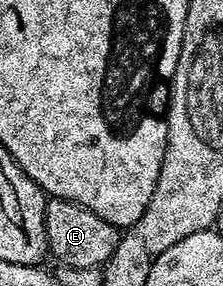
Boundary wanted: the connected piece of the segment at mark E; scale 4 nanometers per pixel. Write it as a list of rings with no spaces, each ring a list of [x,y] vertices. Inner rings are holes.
[[[54,196],[47,201],[44,208],[44,232],[46,233],[46,249],[54,254],[55,263],[72,268],[99,268],[116,252],[116,244],[120,237],[119,227],[108,224],[96,212],[84,208],[75,202],[69,202],[64,196]]]

